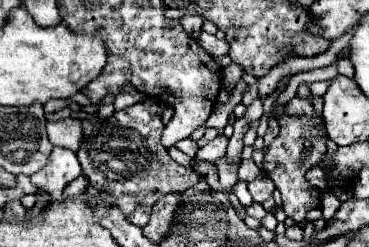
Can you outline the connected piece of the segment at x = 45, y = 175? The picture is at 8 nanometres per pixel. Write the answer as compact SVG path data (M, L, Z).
M55 147L51 157L49 157L49 163L37 171L35 175L31 175L31 183L35 187L39 187L41 193L49 193L51 197L43 203L43 205L49 205L49 203L61 203L63 197L63 189L67 183L71 183L73 179L77 179L81 175L81 165L77 161L77 155L69 149L63 149L63 147Z

